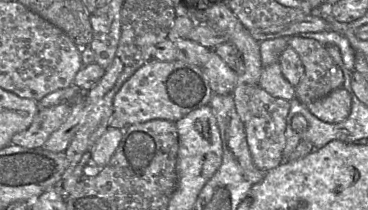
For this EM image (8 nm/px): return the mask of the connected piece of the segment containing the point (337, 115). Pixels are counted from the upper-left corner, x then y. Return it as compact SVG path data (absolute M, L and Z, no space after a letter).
M342 87L306 106L320 120L327 123L340 123L350 115L352 98L349 92Z

